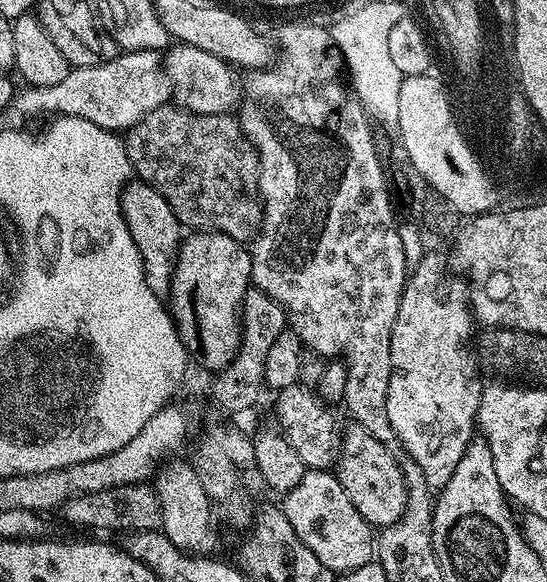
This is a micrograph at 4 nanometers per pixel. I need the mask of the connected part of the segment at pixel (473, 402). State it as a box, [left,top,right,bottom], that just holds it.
[386,252,482,490]

